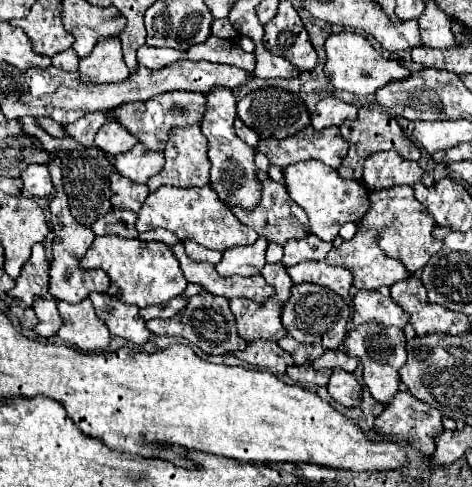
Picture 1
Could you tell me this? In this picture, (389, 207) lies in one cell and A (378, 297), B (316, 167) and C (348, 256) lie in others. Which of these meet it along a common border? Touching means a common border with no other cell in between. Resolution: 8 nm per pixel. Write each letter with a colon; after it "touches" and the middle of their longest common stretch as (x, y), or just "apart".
A: apart
B: touches (368, 209)
C: touches (383, 251)

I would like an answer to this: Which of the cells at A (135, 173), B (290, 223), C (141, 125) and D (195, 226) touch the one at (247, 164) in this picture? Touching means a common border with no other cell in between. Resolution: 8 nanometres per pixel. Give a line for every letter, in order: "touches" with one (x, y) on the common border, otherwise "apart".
A: apart
B: touches (257, 204)
C: touches (205, 106)
D: touches (219, 196)

